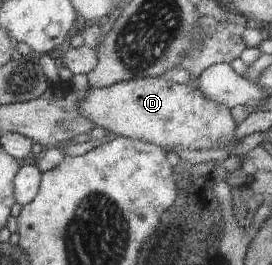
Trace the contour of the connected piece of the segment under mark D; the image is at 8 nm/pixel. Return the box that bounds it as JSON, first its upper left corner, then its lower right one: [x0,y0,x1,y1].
[79,78,235,151]

